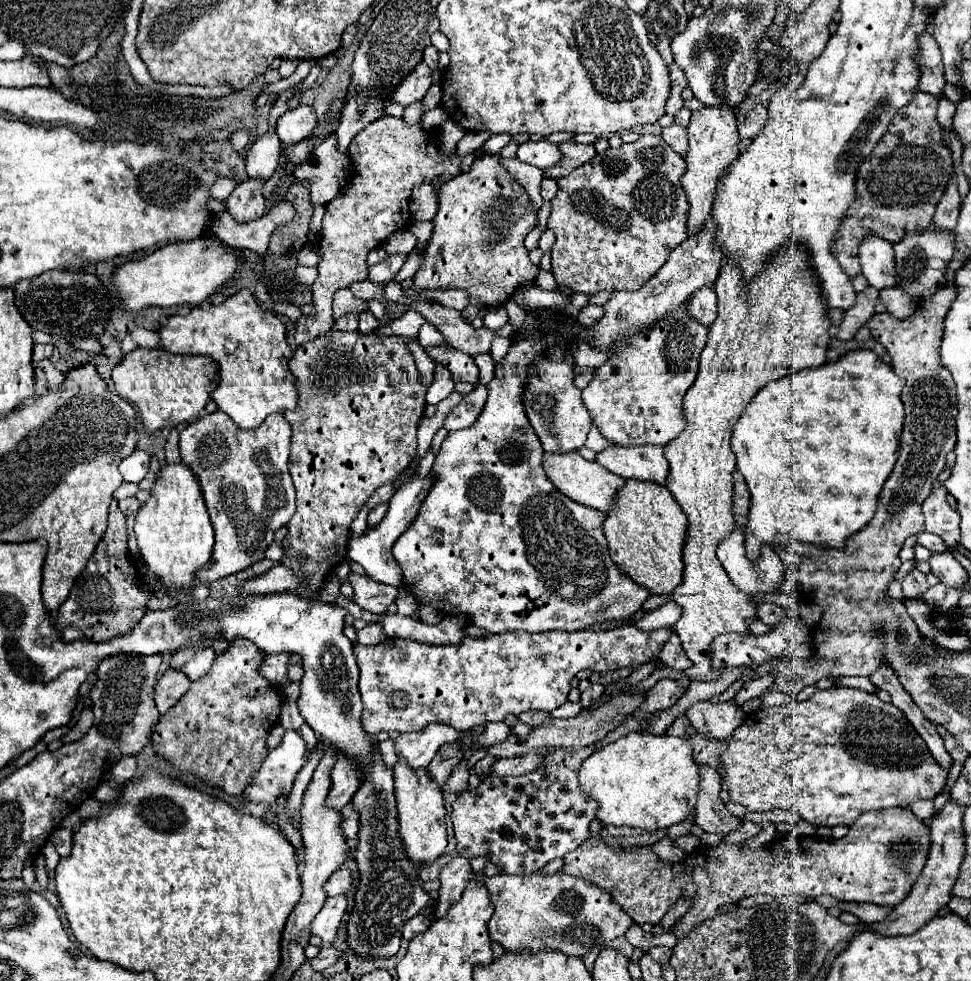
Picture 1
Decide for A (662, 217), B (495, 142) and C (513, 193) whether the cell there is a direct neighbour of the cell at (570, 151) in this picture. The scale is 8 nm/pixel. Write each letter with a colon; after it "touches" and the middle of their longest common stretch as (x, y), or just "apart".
A: touches (576, 167)
B: apart
C: apart

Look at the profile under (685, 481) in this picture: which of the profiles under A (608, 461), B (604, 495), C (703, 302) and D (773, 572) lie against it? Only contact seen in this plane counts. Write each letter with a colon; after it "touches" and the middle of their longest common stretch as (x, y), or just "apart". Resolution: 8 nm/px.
A: touches (667, 463)
B: apart
C: touches (716, 305)
D: touches (725, 570)

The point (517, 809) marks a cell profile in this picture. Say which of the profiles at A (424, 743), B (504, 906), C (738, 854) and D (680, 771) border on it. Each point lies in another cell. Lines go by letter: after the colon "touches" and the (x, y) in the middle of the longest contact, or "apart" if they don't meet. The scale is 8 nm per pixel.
A: apart
B: touches (519, 874)
C: touches (578, 845)
D: touches (587, 794)

